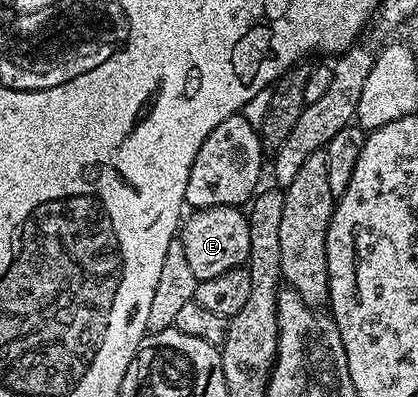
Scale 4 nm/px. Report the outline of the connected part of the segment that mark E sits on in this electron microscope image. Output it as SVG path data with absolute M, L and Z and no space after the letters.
M205 207L191 212L192 216L185 218L178 242L186 249L186 261L190 261L190 269L194 269L194 277L199 281L218 277L235 267L245 266L250 253L250 225L247 214L240 207Z

